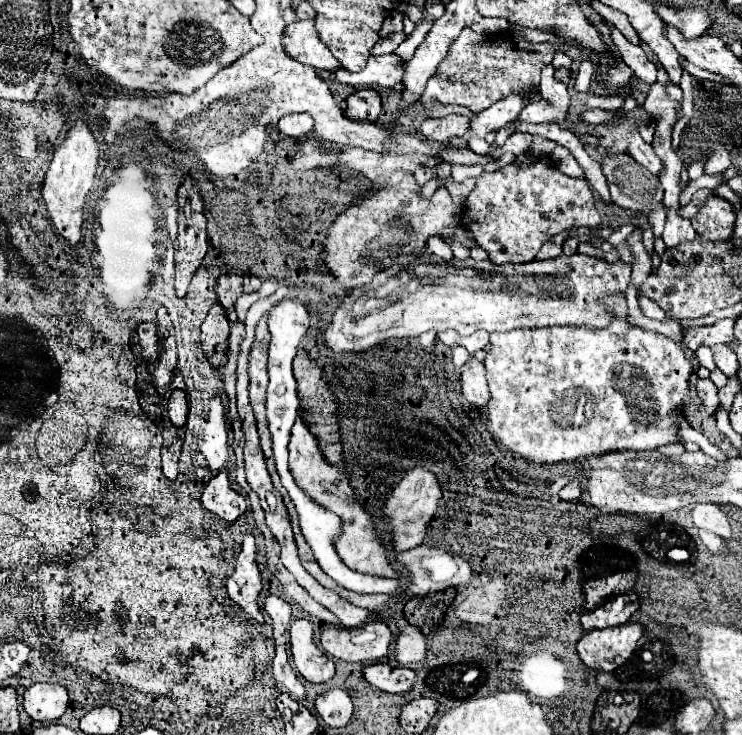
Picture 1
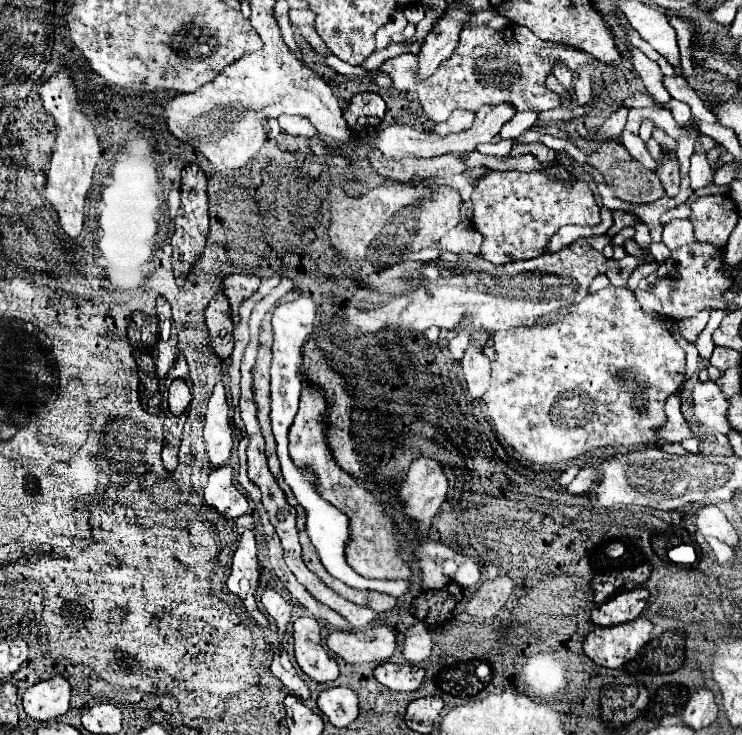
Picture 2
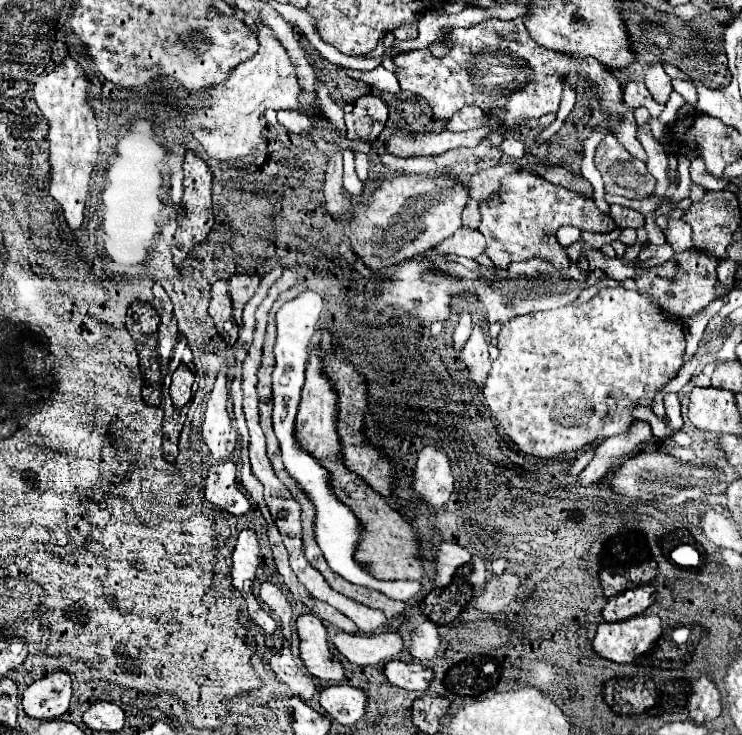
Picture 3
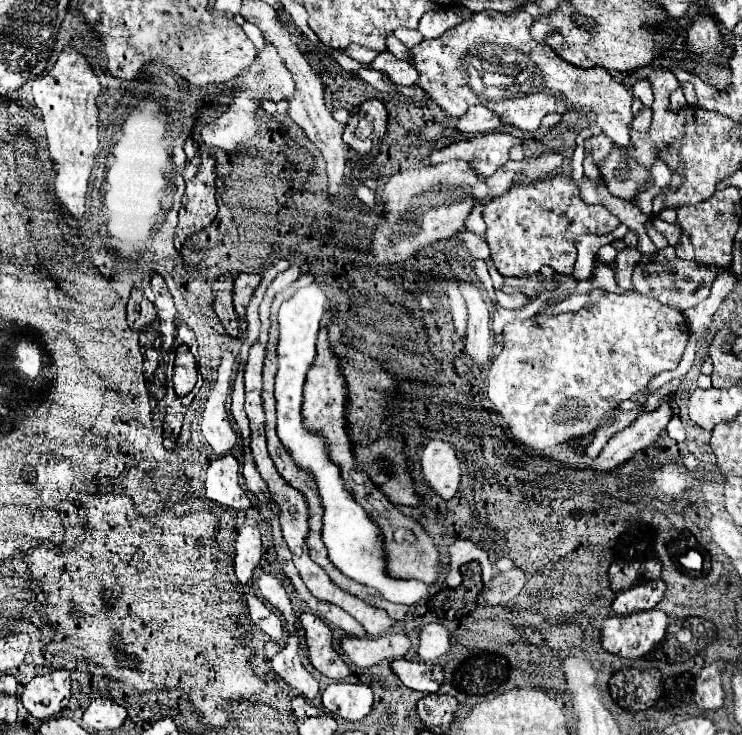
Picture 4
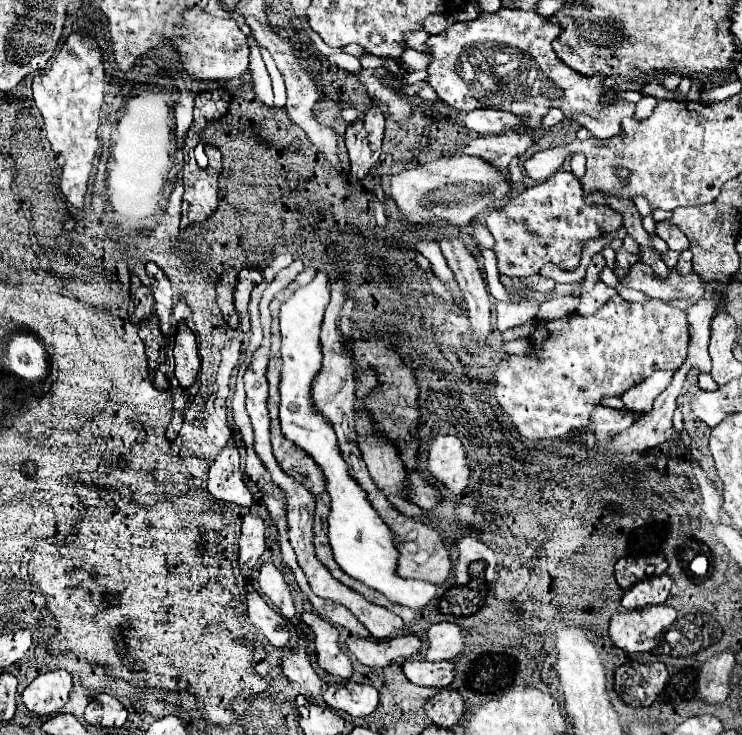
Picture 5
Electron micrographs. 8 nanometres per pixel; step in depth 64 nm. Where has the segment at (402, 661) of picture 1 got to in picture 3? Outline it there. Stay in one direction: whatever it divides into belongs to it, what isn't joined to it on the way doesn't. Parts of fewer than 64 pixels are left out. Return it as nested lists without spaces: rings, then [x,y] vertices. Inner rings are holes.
[[[424,622],[418,628],[412,630],[412,642],[410,642],[410,656],[418,662],[428,662],[436,656],[440,648],[440,636],[438,636],[438,626],[432,622]]]

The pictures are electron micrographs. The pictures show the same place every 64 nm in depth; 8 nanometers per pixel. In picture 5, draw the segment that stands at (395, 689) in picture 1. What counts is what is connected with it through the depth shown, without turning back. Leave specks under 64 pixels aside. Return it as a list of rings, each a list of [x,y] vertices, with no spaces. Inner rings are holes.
[[[406,660],[402,664],[404,676],[426,688],[446,688],[452,682],[452,662],[428,662],[428,660]]]

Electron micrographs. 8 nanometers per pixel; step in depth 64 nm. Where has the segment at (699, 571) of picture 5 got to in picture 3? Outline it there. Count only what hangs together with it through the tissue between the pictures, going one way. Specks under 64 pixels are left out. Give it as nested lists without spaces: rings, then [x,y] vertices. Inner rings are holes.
[[[680,544],[674,552],[670,552],[670,560],[680,568],[696,568],[700,562],[700,554],[690,544]]]

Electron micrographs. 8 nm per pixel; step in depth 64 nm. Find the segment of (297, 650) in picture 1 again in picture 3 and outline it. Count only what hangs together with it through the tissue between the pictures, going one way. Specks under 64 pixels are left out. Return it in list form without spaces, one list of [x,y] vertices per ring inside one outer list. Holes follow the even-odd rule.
[[[302,614],[296,620],[296,630],[300,638],[300,658],[306,670],[320,680],[340,682],[344,678],[344,668],[328,648],[328,634],[320,618]]]

